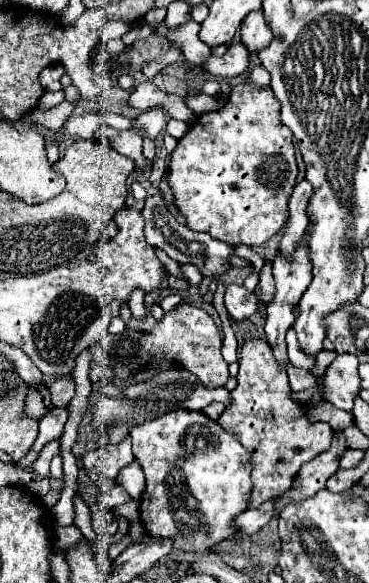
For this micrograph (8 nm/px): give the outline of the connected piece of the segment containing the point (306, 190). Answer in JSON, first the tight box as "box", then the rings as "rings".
{"box":[280,180,314,256],"rings":[[[302,180],[296,184],[292,196],[290,196],[290,218],[288,224],[284,228],[284,236],[280,240],[280,252],[284,256],[290,256],[290,252],[294,250],[296,242],[300,240],[300,236],[304,234],[306,226],[308,226],[308,202],[314,194],[314,188],[308,180]]]}

